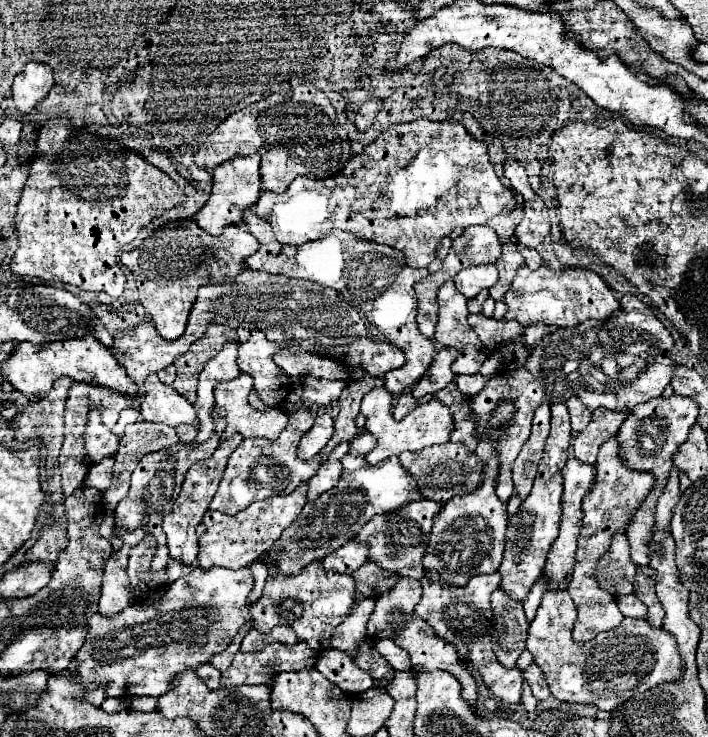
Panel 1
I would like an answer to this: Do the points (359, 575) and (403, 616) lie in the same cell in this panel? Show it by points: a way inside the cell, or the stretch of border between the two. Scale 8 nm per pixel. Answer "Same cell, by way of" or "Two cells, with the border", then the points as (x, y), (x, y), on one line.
Two cells, with the border (376, 599), (391, 588), (394, 588), (394, 585), (397, 585), (398, 579), (402, 577)

